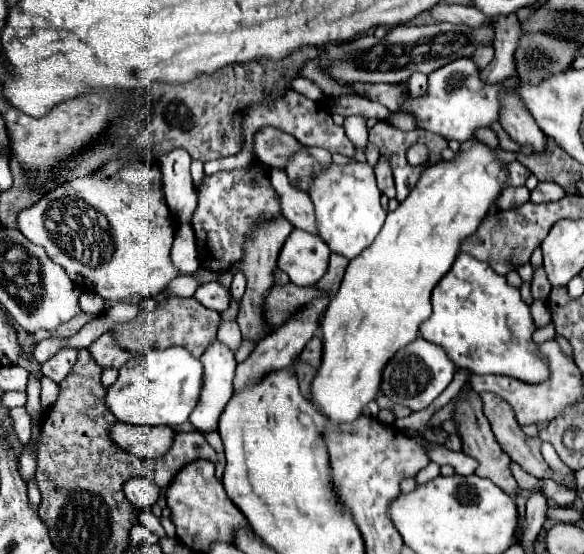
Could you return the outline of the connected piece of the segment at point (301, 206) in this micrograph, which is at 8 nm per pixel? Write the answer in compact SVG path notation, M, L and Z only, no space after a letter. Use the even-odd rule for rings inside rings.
M272 169L272 171L270 171L270 181L274 183L274 189L280 195L284 217L296 229L304 229L308 233L318 235L316 217L312 215L312 201L308 199L308 195L290 185L286 171L280 171L280 169ZM272 171L274 171L274 177L272 177Z

